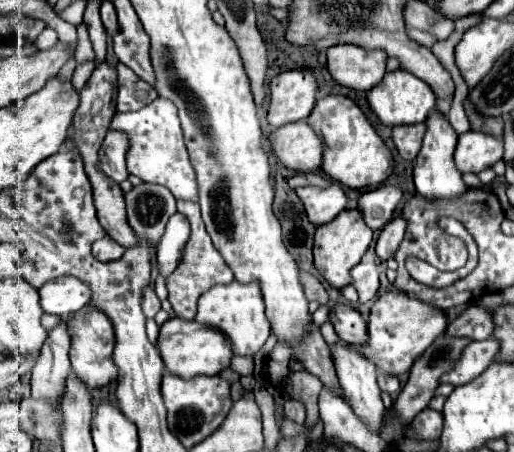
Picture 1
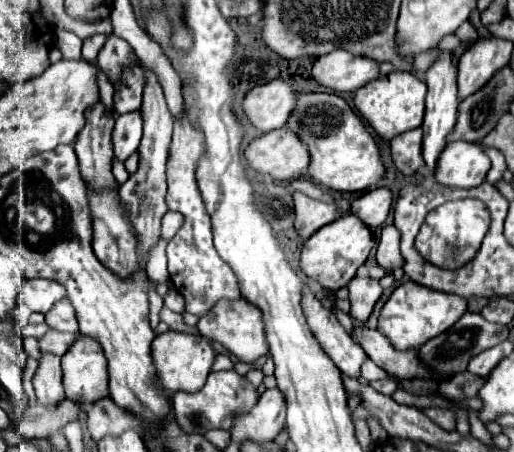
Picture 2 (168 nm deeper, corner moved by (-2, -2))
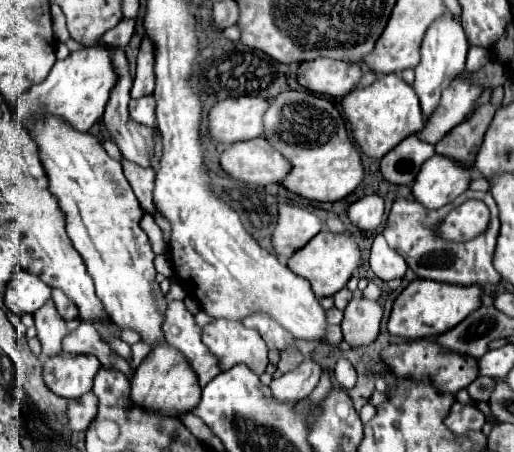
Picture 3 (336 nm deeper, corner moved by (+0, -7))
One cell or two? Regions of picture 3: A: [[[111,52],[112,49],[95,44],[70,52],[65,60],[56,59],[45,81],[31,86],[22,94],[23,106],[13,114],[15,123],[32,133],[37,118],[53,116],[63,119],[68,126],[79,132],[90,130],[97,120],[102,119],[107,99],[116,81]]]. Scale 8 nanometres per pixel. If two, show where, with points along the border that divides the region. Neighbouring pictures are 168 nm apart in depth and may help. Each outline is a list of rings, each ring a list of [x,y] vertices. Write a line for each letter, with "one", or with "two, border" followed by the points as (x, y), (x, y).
A: one

